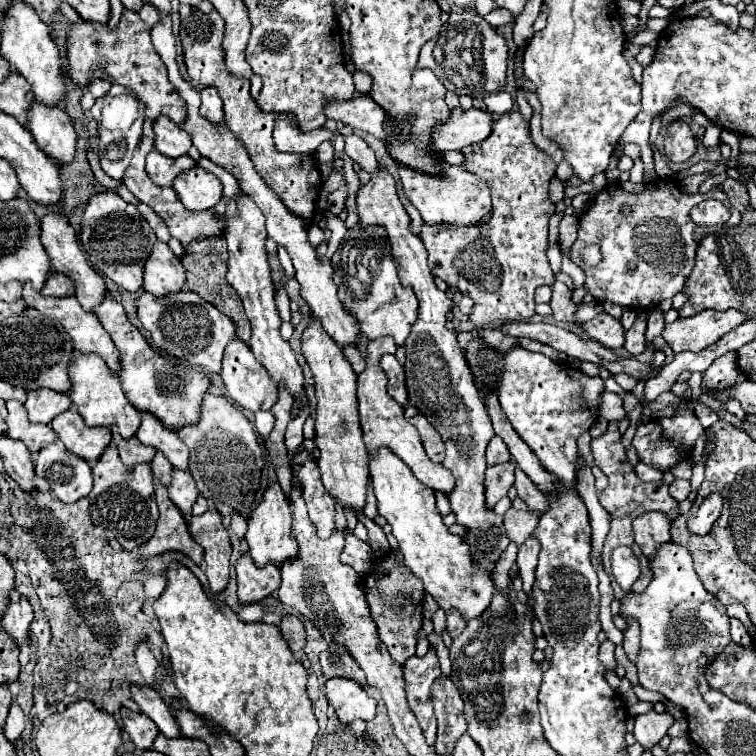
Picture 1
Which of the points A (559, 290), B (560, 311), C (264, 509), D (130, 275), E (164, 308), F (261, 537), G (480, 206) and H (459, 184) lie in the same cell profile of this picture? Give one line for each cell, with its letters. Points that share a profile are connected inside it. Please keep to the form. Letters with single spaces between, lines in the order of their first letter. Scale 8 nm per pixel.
A B
C F
D
E
G H

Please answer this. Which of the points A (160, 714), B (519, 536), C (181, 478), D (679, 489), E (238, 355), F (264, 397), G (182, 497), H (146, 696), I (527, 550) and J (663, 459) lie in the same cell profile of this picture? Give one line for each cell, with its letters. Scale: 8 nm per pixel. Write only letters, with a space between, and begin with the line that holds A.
A H
B
C G
D
E F
I
J

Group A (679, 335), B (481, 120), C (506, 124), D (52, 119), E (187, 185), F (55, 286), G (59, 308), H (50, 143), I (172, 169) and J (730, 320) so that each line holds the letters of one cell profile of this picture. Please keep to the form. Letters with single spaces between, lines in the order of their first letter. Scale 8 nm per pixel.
A J
B
C
D H
E
F
G
I

